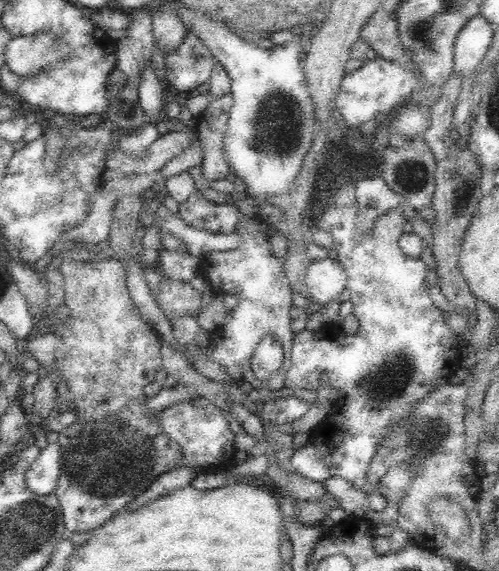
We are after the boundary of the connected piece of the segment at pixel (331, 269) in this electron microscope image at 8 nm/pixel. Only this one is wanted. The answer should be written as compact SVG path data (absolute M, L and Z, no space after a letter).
M327 256L320 261L313 260L305 279L311 304L325 306L333 300L338 300L346 289L347 277L348 273L338 259Z

